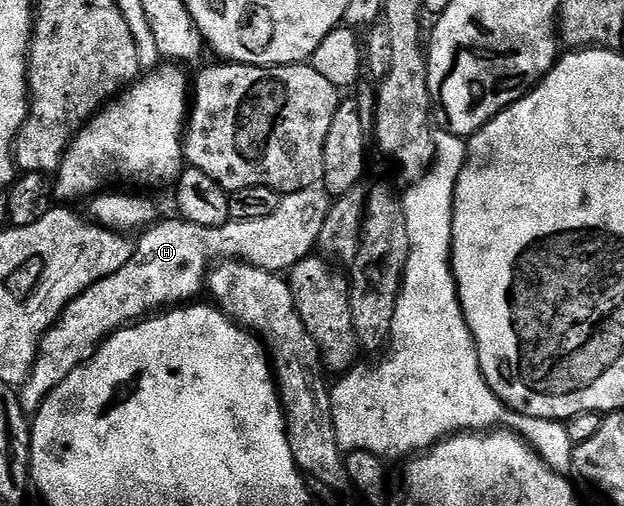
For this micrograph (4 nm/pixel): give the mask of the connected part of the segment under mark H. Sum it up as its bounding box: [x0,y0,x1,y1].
[18,185,329,413]

